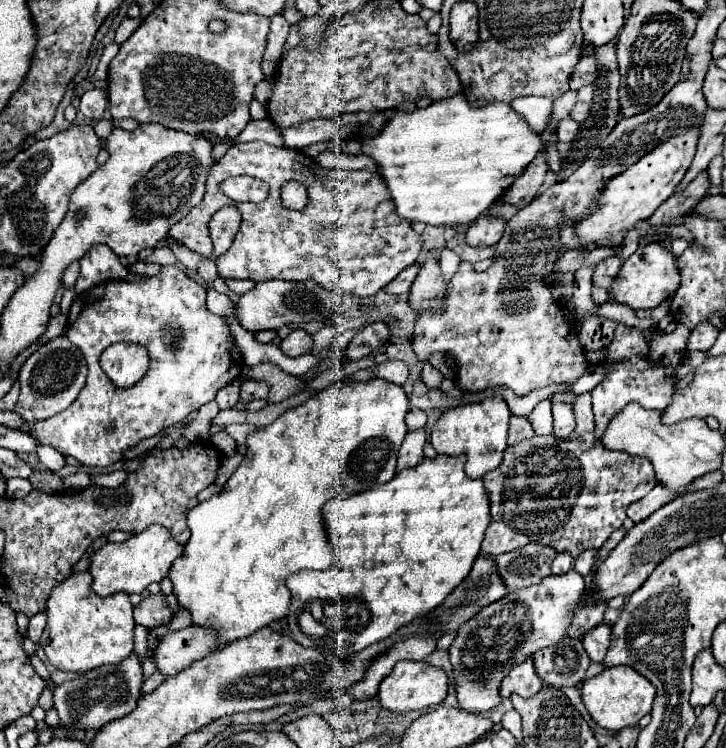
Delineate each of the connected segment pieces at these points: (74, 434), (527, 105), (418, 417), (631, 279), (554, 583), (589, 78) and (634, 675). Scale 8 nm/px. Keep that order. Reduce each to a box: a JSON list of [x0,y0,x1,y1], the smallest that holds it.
[[33,266,243,468],[511,98,553,132],[405,410,427,430],[609,242,681,310],[449,570,585,712],[569,56,601,90],[581,666,655,732]]

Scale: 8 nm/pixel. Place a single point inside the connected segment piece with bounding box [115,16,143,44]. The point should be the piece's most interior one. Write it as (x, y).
(128, 25)

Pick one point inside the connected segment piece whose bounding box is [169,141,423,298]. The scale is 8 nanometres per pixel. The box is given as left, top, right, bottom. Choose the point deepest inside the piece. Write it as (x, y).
(348, 239)

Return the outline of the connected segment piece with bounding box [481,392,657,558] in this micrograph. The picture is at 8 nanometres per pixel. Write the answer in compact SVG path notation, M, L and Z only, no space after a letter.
M587 392L577 396L571 402L571 406L577 420L577 428L569 438L573 446L557 446L553 450L553 456L541 456L539 436L533 436L529 442L509 446L503 454L503 462L495 470L483 476L485 488L489 490L489 498L491 498L491 518L493 518L491 526L485 532L485 540L481 544L481 550L485 554L499 556L503 552L517 550L529 542L547 544L559 552L567 550L571 552L573 558L577 558L585 550L597 550L611 536L613 530L621 528L627 506L643 498L657 484L653 464L647 458L595 446L591 396Z

